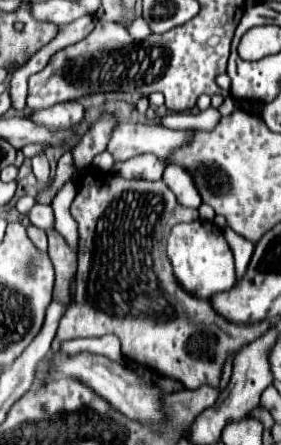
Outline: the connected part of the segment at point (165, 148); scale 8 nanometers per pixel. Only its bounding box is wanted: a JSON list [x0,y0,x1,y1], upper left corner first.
[109,121,189,161]

